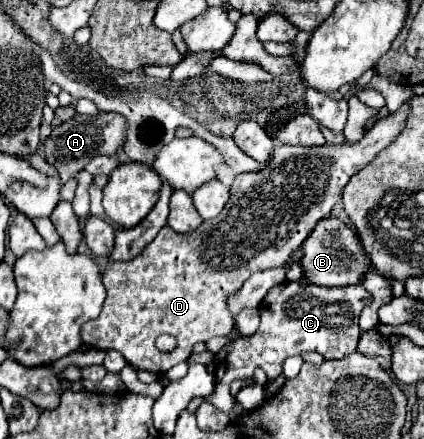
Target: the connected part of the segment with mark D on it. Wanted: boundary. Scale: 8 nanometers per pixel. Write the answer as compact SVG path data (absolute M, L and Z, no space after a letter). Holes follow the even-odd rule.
M404 104L400 110L380 120L374 128L366 130L362 140L344 144L324 144L324 146L292 146L280 144L274 148L272 158L266 168L250 174L238 174L230 186L230 200L224 210L212 218L204 220L194 232L178 234L170 226L164 226L158 236L132 260L108 262L102 274L106 286L106 302L98 318L82 326L82 342L98 350L118 350L130 366L136 370L148 370L154 374L164 374L172 366L186 362L192 354L192 346L198 342L208 342L214 336L224 336L232 328L230 312L226 310L226 298L242 288L242 284L256 272L280 268L286 258L298 250L300 242L306 240L310 230L316 226L318 218L330 216L334 204L340 200L348 180L362 170L374 156L384 150L402 130L402 122L408 114ZM160 334L170 334L176 338L176 348L172 352L160 352L156 348L156 338Z

